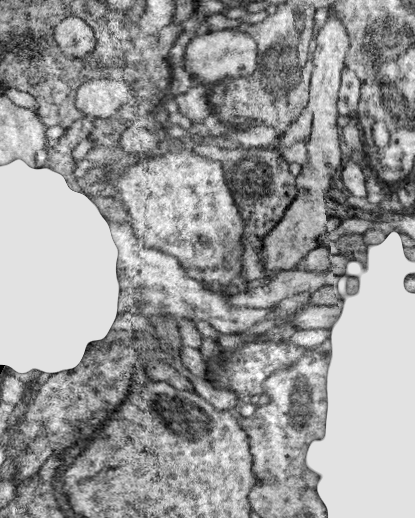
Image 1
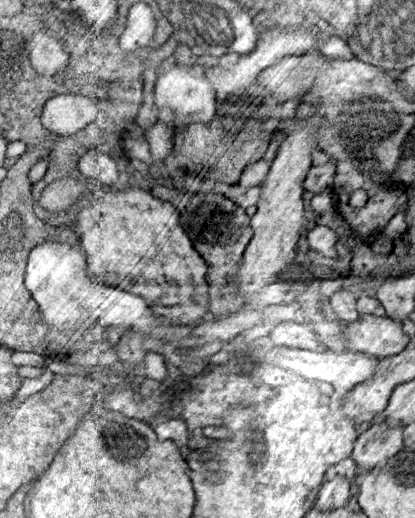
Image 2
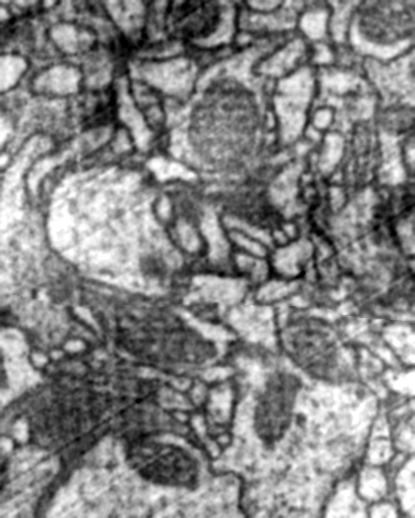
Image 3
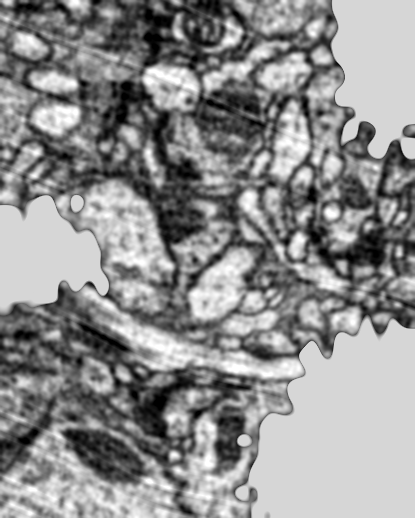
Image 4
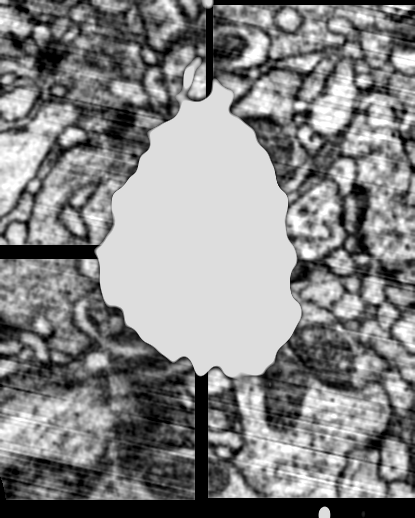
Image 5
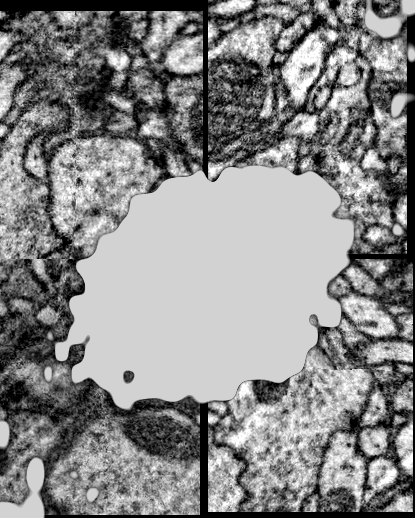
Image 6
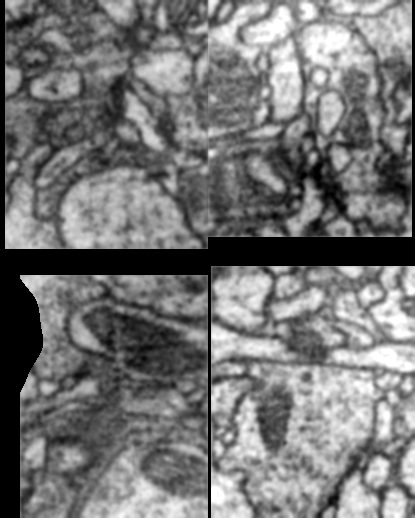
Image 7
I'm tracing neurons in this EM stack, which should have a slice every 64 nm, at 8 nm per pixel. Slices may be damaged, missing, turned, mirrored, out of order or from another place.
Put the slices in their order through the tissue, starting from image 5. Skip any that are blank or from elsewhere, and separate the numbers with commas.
5, 6, 3, 7, 4, 1, 2

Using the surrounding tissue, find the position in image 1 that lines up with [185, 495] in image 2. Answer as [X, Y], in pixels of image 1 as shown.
[245, 461]

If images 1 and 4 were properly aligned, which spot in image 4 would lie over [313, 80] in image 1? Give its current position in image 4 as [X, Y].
[265, 169]

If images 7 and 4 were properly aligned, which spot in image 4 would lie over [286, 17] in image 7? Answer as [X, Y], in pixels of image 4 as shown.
[302, 63]

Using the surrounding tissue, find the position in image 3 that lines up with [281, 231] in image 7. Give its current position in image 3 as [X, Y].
[268, 266]

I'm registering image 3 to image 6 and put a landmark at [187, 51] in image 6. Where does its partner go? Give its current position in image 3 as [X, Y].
[177, 67]

